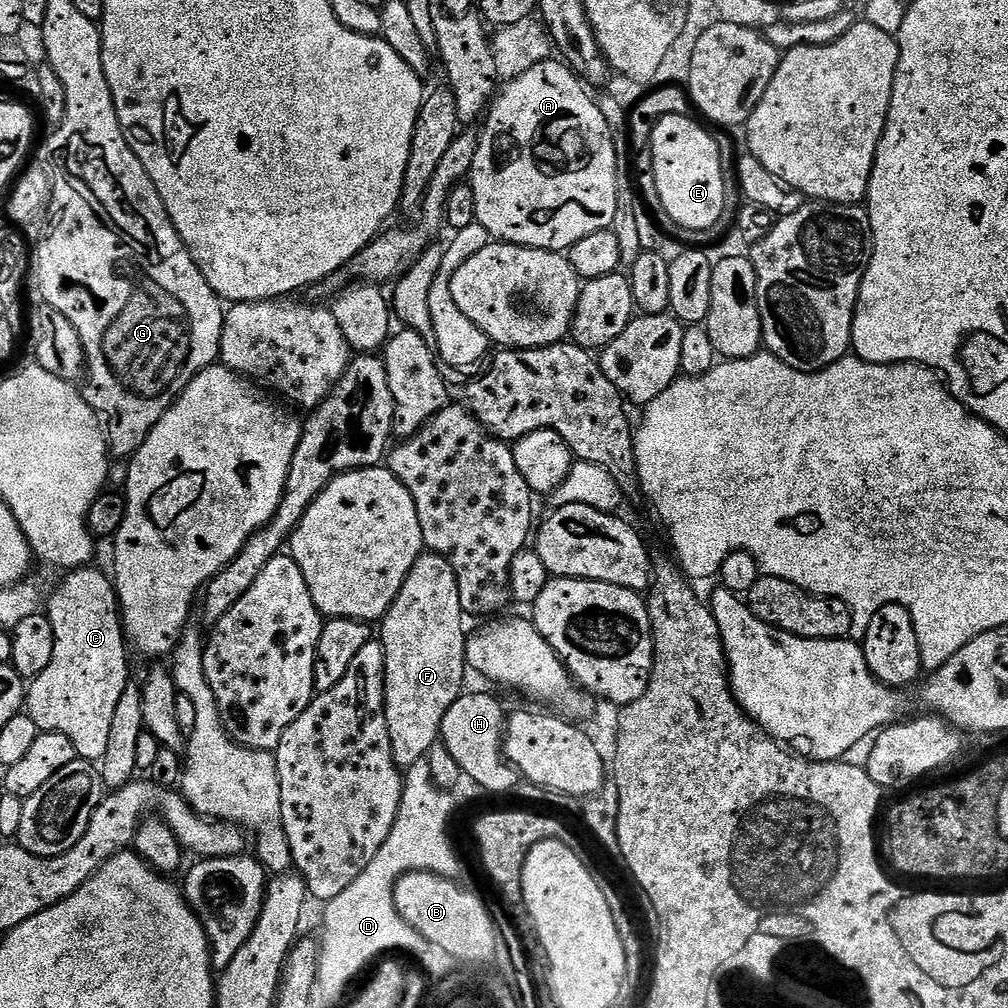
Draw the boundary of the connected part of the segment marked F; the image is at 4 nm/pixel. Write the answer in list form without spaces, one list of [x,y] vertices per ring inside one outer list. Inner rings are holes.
[[[425,551],[406,574],[398,598],[378,624],[378,639],[384,648],[386,726],[394,762],[402,770],[425,759],[435,744],[437,747],[442,718],[465,691],[468,646],[464,623],[454,566],[436,552]]]

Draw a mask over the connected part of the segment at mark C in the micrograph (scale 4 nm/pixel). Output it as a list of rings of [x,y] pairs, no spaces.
[[[85,566],[69,571],[65,576],[68,577],[57,586],[56,593],[49,600],[47,597],[46,600],[46,615],[50,626],[54,626],[54,658],[50,658],[50,666],[46,666],[46,670],[42,670],[42,674],[38,674],[36,679],[27,685],[26,714],[40,727],[41,732],[66,734],[66,738],[70,738],[70,742],[74,742],[74,750],[79,759],[99,762],[103,760],[106,754],[106,746],[110,742],[110,726],[114,723],[114,710],[118,706],[118,701],[122,699],[122,694],[130,687],[130,680],[128,680],[128,652],[130,653],[130,648],[124,635],[120,601],[116,598],[116,586],[110,579],[109,573],[107,576],[106,573],[99,572],[96,566]]]

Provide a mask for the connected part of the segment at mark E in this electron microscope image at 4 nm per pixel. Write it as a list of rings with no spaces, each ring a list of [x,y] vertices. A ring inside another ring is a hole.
[[[664,116],[650,128],[650,170],[658,186],[658,198],[662,198],[666,214],[670,214],[678,226],[686,226],[686,230],[712,228],[726,211],[720,144],[703,126],[692,116]]]

